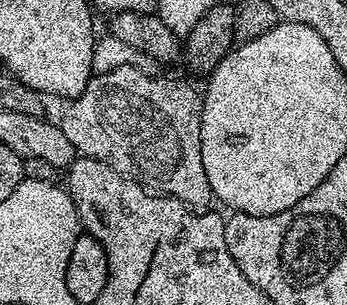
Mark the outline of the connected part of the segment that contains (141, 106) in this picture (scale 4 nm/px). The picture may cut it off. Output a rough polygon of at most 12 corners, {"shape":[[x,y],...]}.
{"shape":[[123,65],[58,123],[73,150],[200,211],[201,98]]}

